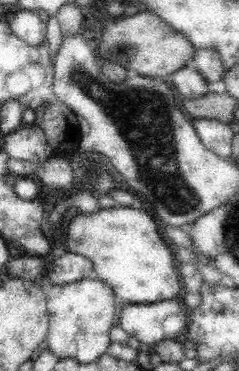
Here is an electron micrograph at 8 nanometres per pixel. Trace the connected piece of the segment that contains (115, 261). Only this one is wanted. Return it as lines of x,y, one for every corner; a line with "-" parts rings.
137,205
109,207
98,211
83,213
73,219
69,225
69,233
66,244
69,252
78,253
91,259
93,269
99,280
113,288
116,296
124,301
124,304
157,303
157,301
175,300
180,298
184,287
178,270
179,262
175,263
174,252
169,249
167,243
161,238
162,231
157,231
157,223
151,215
141,211

